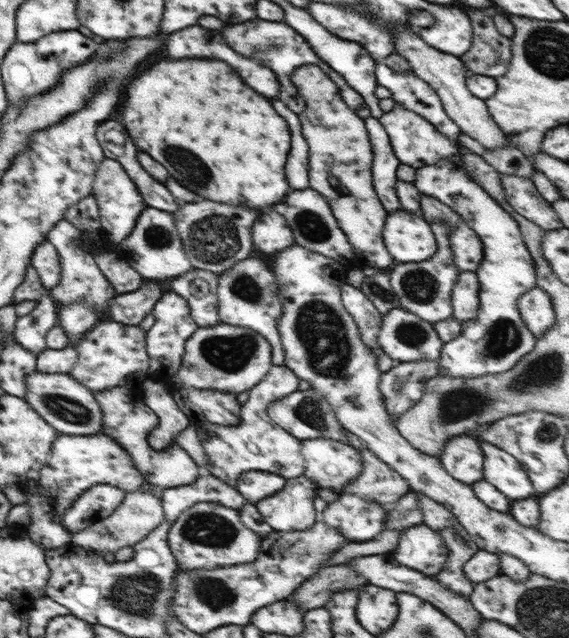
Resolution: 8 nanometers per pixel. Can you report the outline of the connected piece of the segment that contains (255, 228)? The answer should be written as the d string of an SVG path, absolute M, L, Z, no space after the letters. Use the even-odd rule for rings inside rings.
M277 212L259 215L250 229L256 253L266 258L294 245L291 227Z

